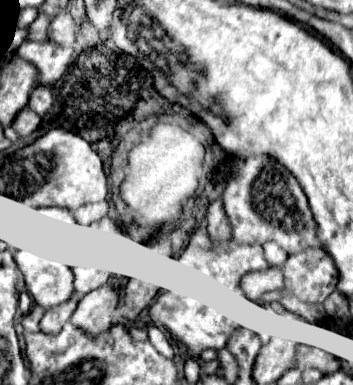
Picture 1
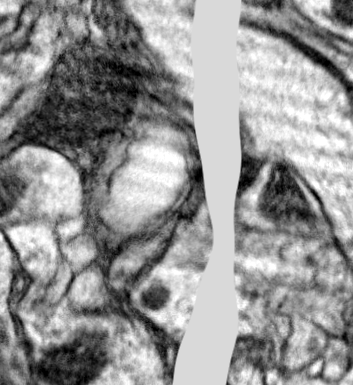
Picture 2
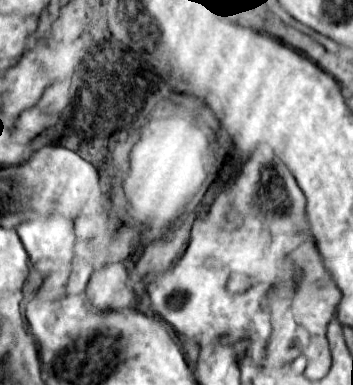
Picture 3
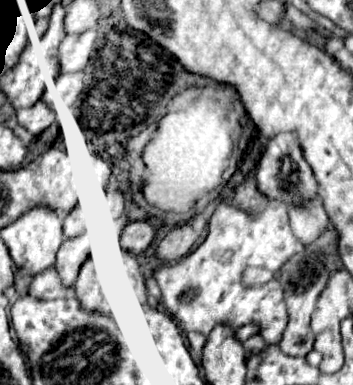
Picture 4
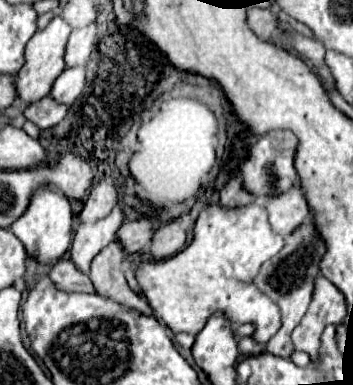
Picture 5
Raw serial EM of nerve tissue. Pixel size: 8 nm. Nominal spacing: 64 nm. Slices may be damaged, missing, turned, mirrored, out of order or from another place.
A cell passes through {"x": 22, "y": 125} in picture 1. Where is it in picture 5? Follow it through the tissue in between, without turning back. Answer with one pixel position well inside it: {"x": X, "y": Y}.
{"x": 46, "y": 114}

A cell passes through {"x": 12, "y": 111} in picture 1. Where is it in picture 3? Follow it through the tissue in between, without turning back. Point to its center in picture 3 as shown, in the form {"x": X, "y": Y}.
{"x": 20, "y": 87}

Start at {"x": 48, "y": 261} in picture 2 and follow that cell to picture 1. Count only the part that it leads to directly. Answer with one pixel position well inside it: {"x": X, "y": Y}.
{"x": 48, "y": 278}

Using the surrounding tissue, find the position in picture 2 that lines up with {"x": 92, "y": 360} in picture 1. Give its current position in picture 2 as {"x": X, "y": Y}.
{"x": 83, "y": 348}

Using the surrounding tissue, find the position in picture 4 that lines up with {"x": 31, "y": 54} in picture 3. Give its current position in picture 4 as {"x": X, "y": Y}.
{"x": 28, "y": 55}

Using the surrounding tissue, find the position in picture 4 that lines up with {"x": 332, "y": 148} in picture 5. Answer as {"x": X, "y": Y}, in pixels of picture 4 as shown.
{"x": 347, "y": 143}

